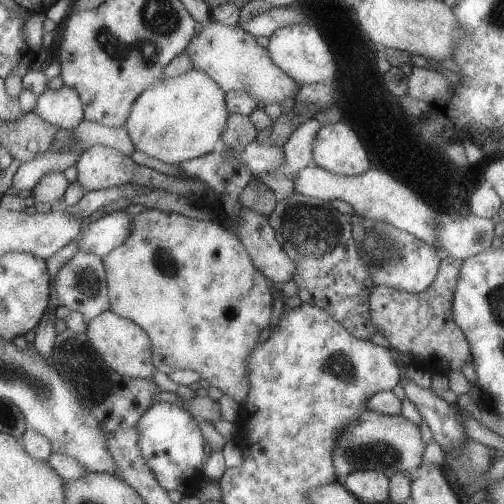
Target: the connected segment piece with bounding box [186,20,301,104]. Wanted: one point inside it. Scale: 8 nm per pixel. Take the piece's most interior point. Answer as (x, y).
(231, 56)

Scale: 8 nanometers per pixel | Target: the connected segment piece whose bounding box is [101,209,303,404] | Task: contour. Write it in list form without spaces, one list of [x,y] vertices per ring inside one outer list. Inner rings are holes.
[[[147,209],[146,212],[132,215],[132,232],[130,232],[130,236],[126,238],[126,242],[114,248],[110,254],[101,257],[101,260],[103,261],[108,282],[110,309],[116,312],[118,316],[134,321],[150,336],[152,344],[151,359],[155,368],[167,375],[182,369],[196,371],[204,380],[208,380],[212,387],[222,390],[224,395],[231,396],[236,402],[241,404],[245,402],[246,396],[248,396],[248,388],[250,388],[248,372],[246,372],[248,354],[256,348],[256,344],[259,342],[258,337],[260,336],[260,332],[270,327],[274,308],[277,306],[280,308],[296,308],[296,306],[300,306],[300,304],[303,303],[298,295],[289,298],[285,298],[282,295],[281,286],[275,284],[273,280],[266,278],[266,276],[253,265],[248,251],[243,247],[242,242],[240,242],[238,236],[236,236],[232,230],[227,230],[218,222],[202,221],[174,212]]]

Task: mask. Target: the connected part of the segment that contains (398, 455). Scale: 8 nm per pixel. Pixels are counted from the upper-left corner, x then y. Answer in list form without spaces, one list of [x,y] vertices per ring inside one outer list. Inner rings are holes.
[[[364,410],[358,416],[358,422],[344,426],[336,438],[336,448],[332,452],[338,479],[346,478],[356,471],[376,471],[384,476],[412,471],[426,462],[420,428],[414,422],[400,415],[383,415],[373,410]]]

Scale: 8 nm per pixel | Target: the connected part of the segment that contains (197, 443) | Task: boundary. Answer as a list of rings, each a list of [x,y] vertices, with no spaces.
[[[160,401],[152,404],[138,422],[138,448],[166,492],[178,490],[184,495],[194,494],[204,477],[204,462],[210,453],[198,421],[182,405]]]

